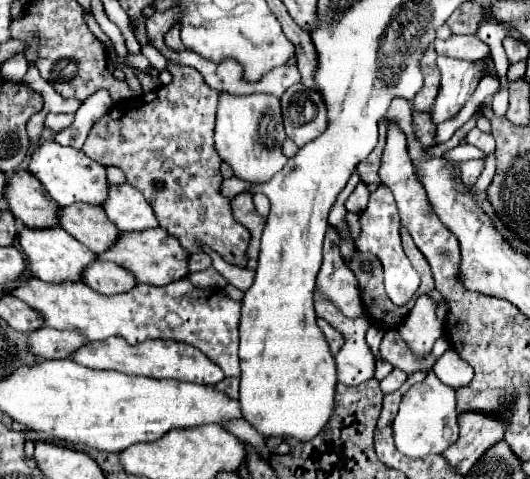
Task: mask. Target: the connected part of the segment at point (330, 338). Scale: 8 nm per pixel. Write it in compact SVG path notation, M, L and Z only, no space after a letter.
M320 319L320 329L322 329L322 333L324 333L324 337L326 337L326 341L328 341L328 345L330 345L330 351L332 351L332 355L336 355L338 351L340 351L340 347L344 345L344 339L342 339L342 335L336 331L336 329L332 329L324 319Z

